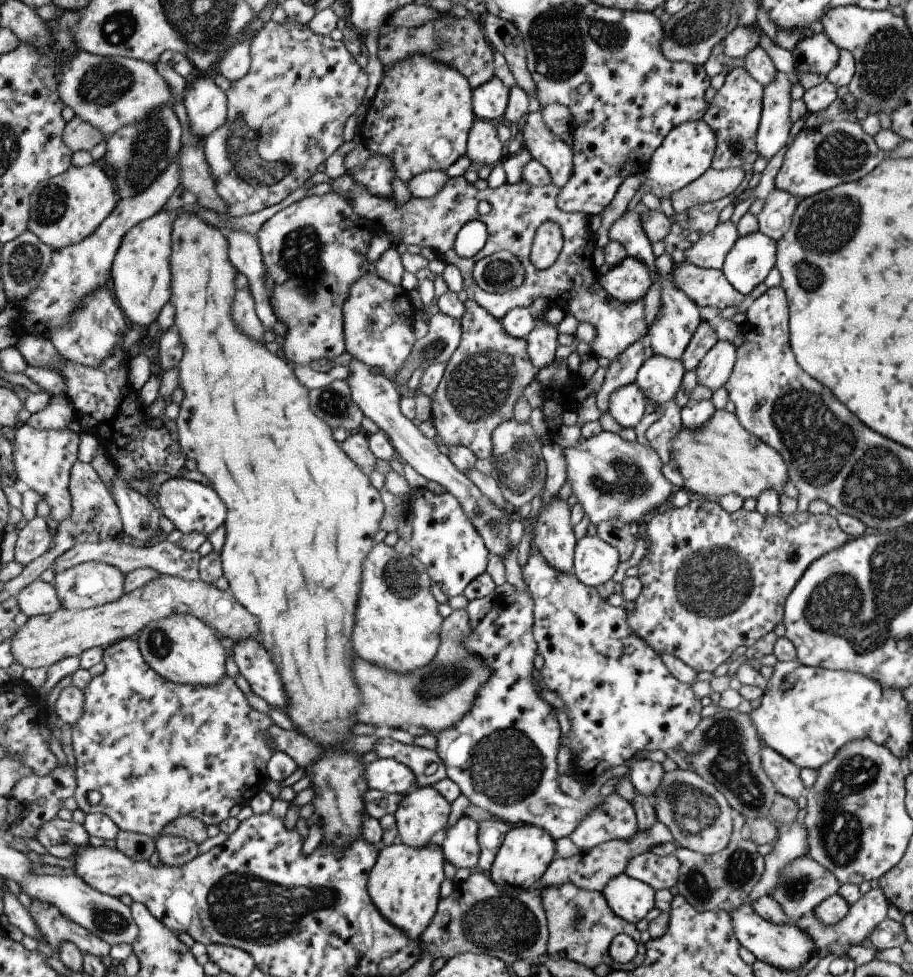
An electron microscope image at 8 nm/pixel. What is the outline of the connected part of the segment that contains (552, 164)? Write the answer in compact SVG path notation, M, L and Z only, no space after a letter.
M541 110L528 114L522 136L531 158L545 165L558 190L563 188L572 173L572 149L549 130Z

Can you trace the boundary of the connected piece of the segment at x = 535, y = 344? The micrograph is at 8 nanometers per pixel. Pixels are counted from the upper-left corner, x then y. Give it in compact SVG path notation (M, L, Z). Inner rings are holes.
M543 314L536 317L536 327L531 331L527 340L529 356L539 370L554 361L555 349L559 347L556 336L556 327L545 324Z

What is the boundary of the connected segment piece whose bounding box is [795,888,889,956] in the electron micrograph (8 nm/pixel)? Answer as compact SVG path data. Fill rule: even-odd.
M870 888L869 891L861 895L851 906L849 906L847 914L834 925L823 925L817 922L815 916L805 914L799 919L795 920L795 924L801 927L812 939L816 946L812 956L826 956L833 955L836 950L838 954L843 954L846 948L851 945L859 944L865 938L868 938L869 933L877 926L878 922L885 919L885 912L888 907L887 899L879 888Z

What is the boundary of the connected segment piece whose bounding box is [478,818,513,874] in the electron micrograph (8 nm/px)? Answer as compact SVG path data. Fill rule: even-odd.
M497 818L483 820L479 822L478 825L480 826L478 839L481 850L478 870L489 874L494 859L496 858L507 833L513 826L504 820Z

